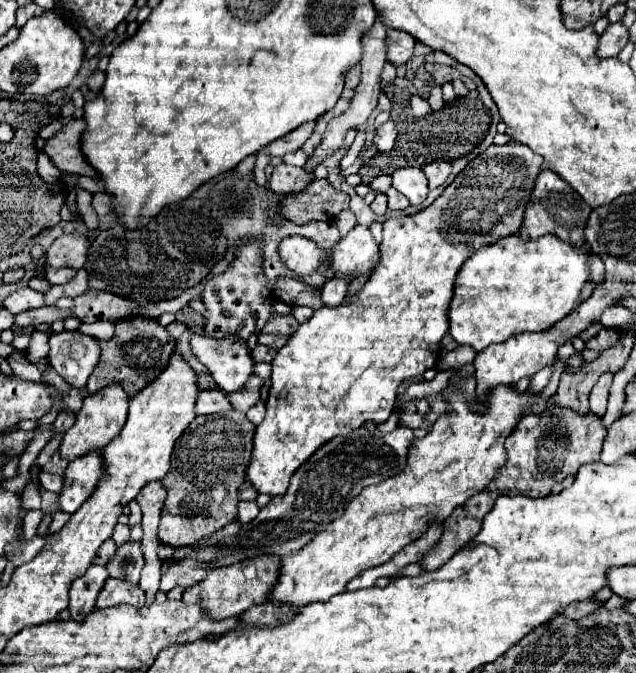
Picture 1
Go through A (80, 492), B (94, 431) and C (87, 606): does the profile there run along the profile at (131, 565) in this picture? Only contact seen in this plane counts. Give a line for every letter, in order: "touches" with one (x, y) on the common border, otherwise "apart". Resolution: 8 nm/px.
A: apart
B: apart
C: touches (106, 570)

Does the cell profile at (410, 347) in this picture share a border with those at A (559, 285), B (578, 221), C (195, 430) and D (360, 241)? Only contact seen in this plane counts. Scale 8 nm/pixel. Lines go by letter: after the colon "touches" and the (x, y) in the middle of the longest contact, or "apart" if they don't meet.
A: touches (459, 270)
B: touches (527, 201)
C: touches (250, 453)
D: touches (377, 260)

